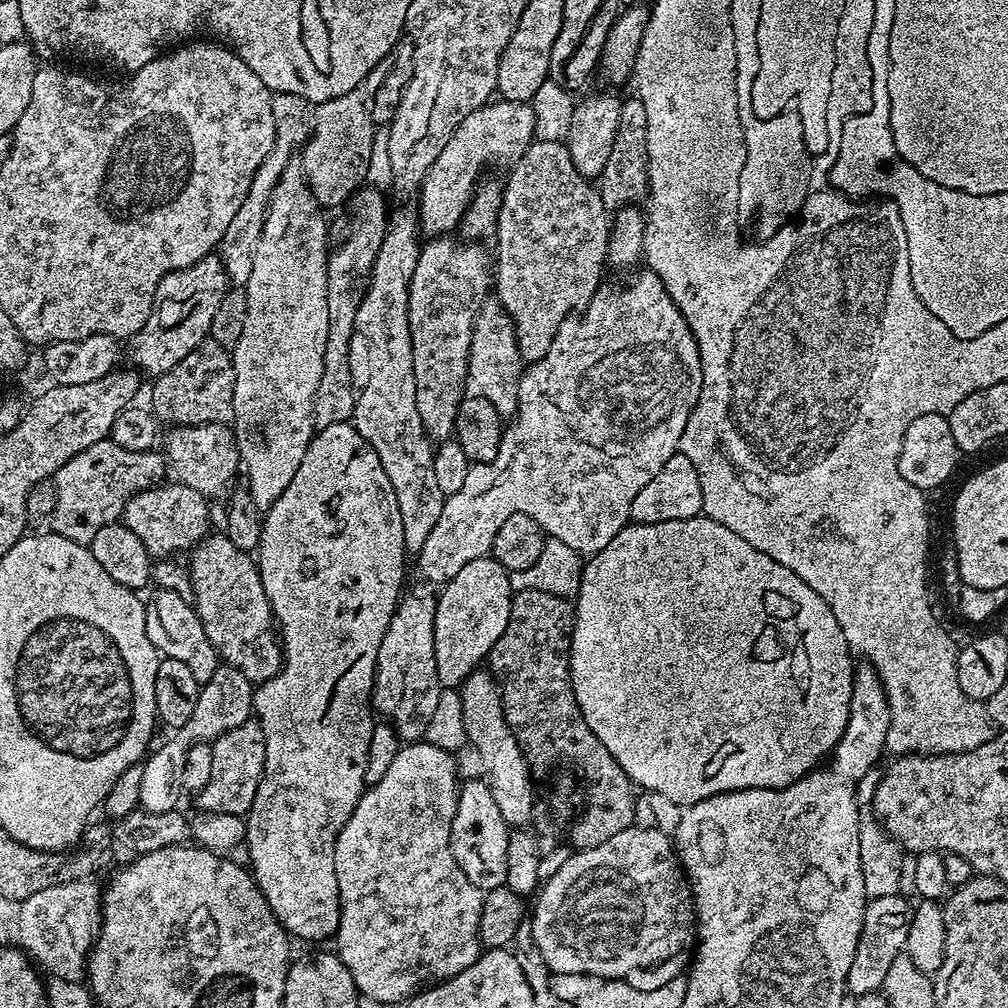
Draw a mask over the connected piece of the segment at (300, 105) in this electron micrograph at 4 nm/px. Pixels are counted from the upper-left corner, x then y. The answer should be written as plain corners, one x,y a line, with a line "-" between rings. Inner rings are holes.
277,92
272,98
272,113
274,114
274,146
270,154
258,166
254,174
254,182
250,182
250,190
246,194
246,202
238,206
238,214
226,226
226,234
222,234
218,245
218,255
224,264
229,281
236,286
247,285
250,270
254,270
254,250
258,246
258,238
262,234
262,226
266,222
268,203
282,178
282,174
293,163
292,155
299,153
312,137
313,105
306,98
298,98
298,94

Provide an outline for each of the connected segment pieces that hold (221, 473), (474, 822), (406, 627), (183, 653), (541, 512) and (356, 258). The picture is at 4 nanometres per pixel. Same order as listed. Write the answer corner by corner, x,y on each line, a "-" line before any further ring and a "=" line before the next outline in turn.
181,424
167,431
168,437
162,440
162,452
171,475
173,472
179,483
198,490
203,496
227,497
237,483
236,471
239,473
242,468
235,431
226,424
=
483,779
459,785
456,813
450,830
450,846
460,869
482,890
503,888
507,882
506,846
510,826
494,803
494,794
=
428,592
401,595
395,614
386,626
382,646
378,646
376,681
372,684
371,703
385,721
392,725
404,742
420,742
430,726
442,685
434,658
434,614
436,596
=
156,590
153,593
152,597
147,597
144,609
146,634
150,638
150,642
156,647
156,651
161,657
178,658
178,662
182,662
191,670
194,678
198,678
200,685
208,683
217,668
218,657
214,646
211,645
210,639
206,636
206,630
203,629
195,607
186,598
178,598
178,594
170,594
170,590
=
651,270
643,271
637,271
637,276
625,288
615,288
614,285
608,284
609,282
601,283
594,298
579,314
564,319
553,345
546,352
546,358
531,361
525,367
518,388
518,410
514,417
516,425
513,428
512,425
505,427
504,437
500,440
500,449
495,458
489,464
473,463
466,474
466,482
462,482
462,490
458,490
458,494
446,497
442,506
442,518
438,518
438,526
434,526
430,538
426,538
426,546
422,546
418,553
420,572
430,583
443,586
450,578
454,578
454,574
458,574
458,570
462,570
462,566
466,566
466,562
474,562
489,555
494,534
502,530
502,525
506,523
506,518
510,518
510,514
526,514
534,518
551,539
566,542
570,550
580,553
584,558
606,550
606,546
614,542
618,530
622,530
624,525
629,523
630,506
634,506
638,490
642,490
642,486
646,486
646,482
650,482
650,478
654,478
654,474
658,474
658,470
662,470
662,466
666,466
666,462
670,462
672,455
678,451
680,439
686,430
686,422
700,400
700,391
704,385
698,342
686,318
678,310
674,298
670,298
666,286
662,286
662,278
658,278
658,274
=
364,186
351,197
352,225
349,236
340,245
331,249
328,258
328,333
326,334
326,350
324,351
324,373
322,382
318,382
316,401
312,407
312,418
317,429
342,424
352,419
352,411
356,405
356,389
352,386
352,375
348,359
350,358
350,338
352,323
356,317
358,292
352,287
356,284
356,276
367,277
372,271
372,263
376,260
378,250
384,241
384,233
388,231
390,208
384,205
383,191
371,186

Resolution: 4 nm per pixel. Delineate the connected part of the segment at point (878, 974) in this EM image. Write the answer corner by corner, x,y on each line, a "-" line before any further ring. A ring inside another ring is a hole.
897,894
874,898
864,907
862,934
854,950
854,962
850,962
850,974
846,974
846,992
849,997
881,991
894,958
898,958
905,951
904,943
910,934
913,905
907,904
902,897
903,895

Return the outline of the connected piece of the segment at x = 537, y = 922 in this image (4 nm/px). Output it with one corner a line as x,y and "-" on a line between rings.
633,826
622,830
622,834
614,834
614,838
609,838
602,842
602,846
593,848
581,848
573,851
573,856
568,856
560,864
560,869
542,884
542,891
535,897
536,909
531,909
530,921
534,942
538,950
541,951
542,958
552,974
564,976
560,978
579,978
581,976
601,976
604,980
624,980
630,986
638,990
658,990
658,986
666,986
674,977
681,975
689,967
694,955
694,949
698,943
696,935
696,901
692,899
692,886
688,883
688,878
684,870
684,865
680,863
676,856
673,837
660,833
656,827

